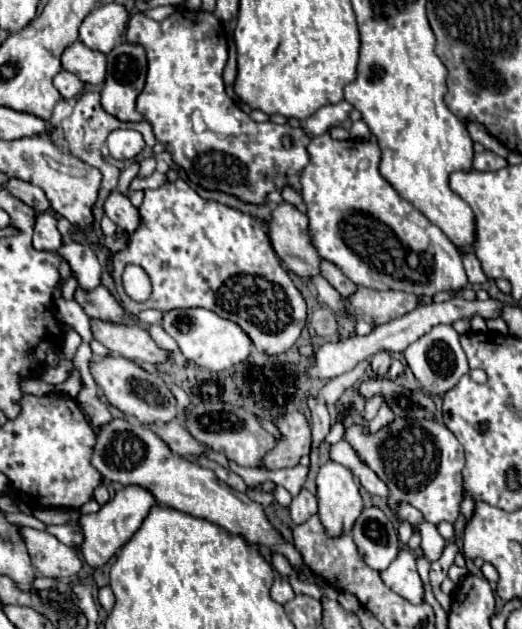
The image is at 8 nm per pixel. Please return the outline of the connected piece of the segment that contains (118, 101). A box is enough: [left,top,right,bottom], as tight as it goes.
[102,42,148,122]

